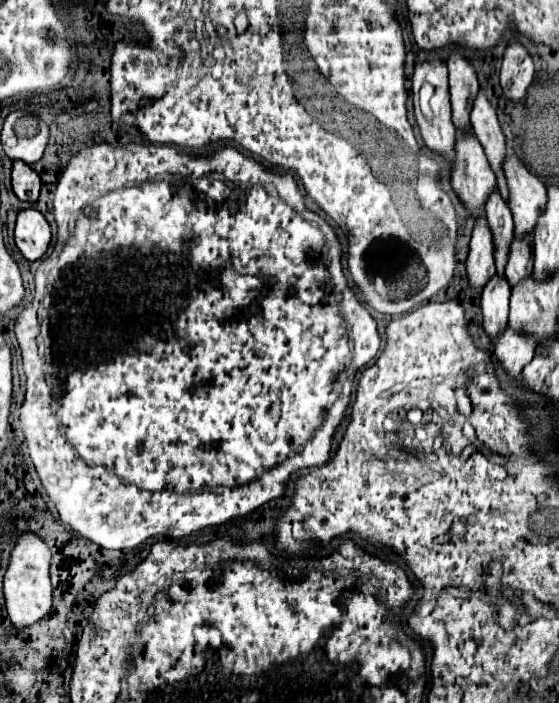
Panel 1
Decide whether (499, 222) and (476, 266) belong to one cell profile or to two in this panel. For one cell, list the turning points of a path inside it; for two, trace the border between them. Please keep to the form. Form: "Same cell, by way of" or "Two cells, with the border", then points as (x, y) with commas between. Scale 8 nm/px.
Two cells, with the border (485, 216), (488, 220), (488, 225), (490, 226), (490, 229), (492, 230), (494, 236), (494, 255), (495, 260), (497, 261), (497, 274)

